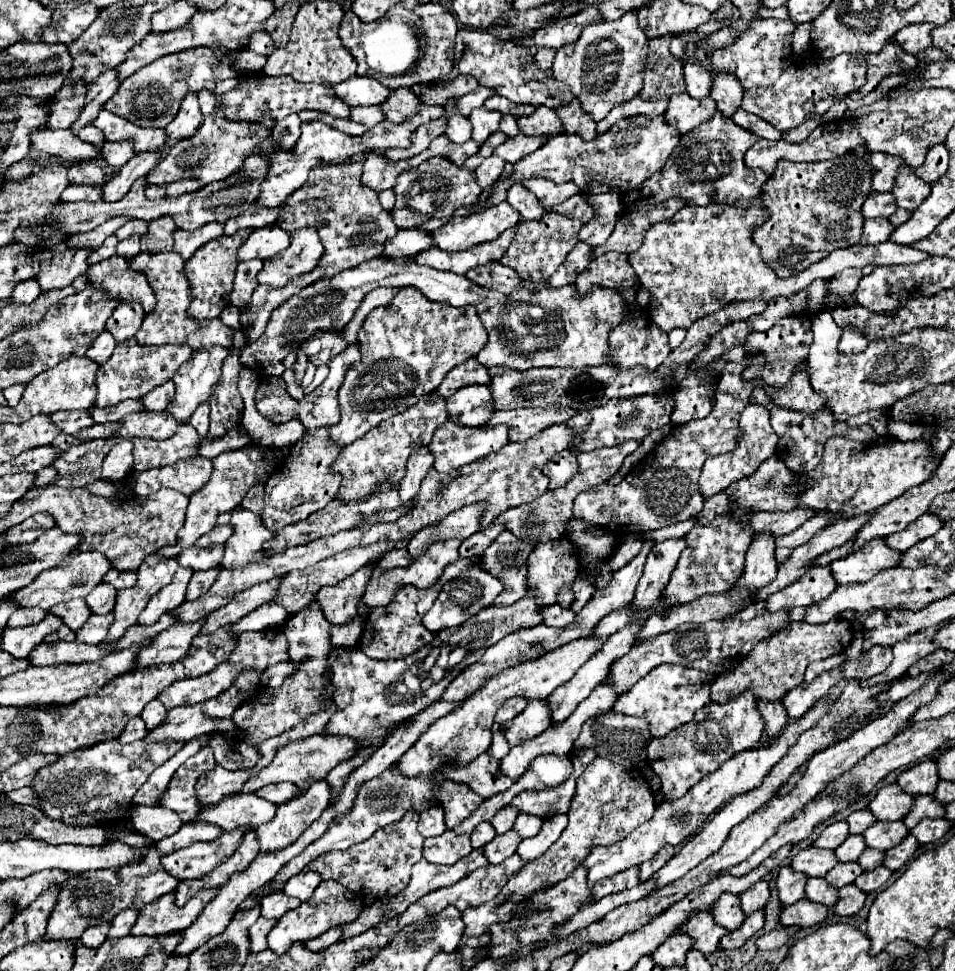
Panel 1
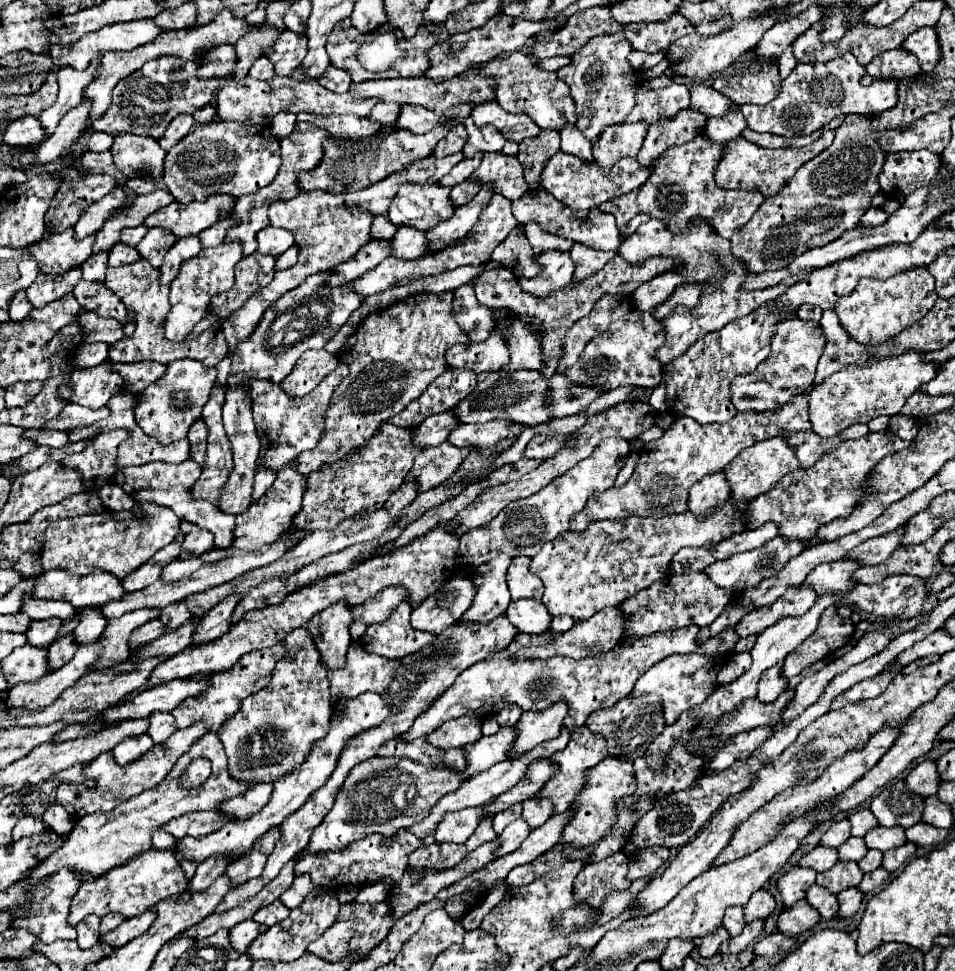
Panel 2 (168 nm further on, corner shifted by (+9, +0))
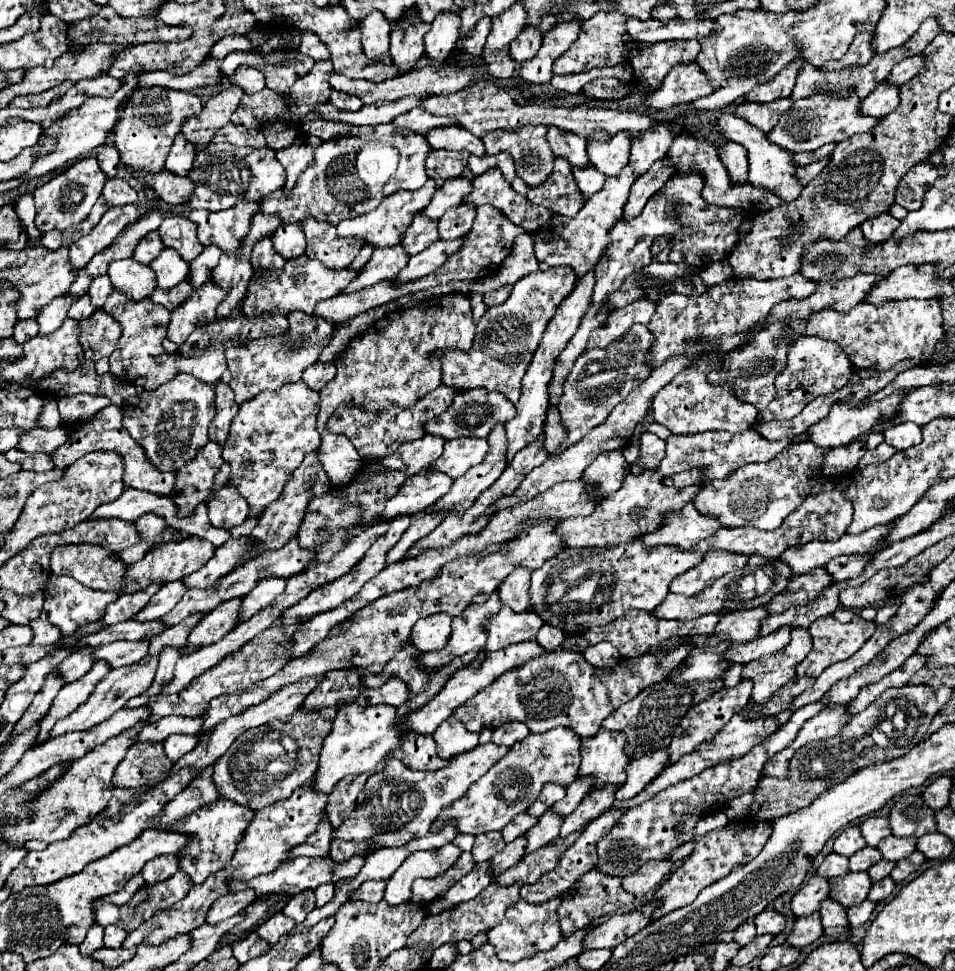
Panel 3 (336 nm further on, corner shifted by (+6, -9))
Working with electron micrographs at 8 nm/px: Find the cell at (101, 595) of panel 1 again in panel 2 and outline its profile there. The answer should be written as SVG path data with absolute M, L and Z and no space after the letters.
M88 606L80 610L80 622L74 630L76 638L80 644L92 642L94 638L98 638L98 634L102 634L102 630L106 628L106 618L102 614L102 610L98 606Z

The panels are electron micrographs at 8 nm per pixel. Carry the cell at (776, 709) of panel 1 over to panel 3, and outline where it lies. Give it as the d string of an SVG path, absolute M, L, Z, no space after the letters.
M807 629L791 631L791 641L777 655L769 659L757 659L757 663L747 663L743 667L741 679L753 681L751 699L755 703L767 703L773 693L785 685L791 677L795 677L795 667L809 655L811 651L811 635Z

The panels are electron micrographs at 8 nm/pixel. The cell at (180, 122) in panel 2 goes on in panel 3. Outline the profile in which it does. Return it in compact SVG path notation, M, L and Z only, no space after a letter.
M179 133L167 157L167 165L165 165L167 171L179 177L187 177L189 171L193 169L193 159L195 159L195 147Z

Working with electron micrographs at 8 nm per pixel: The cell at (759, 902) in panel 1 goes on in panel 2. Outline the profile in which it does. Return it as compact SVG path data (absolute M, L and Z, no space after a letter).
M756 890L750 900L746 902L744 906L744 918L746 922L752 922L752 920L764 920L768 914L772 914L774 910L774 898L768 890Z

